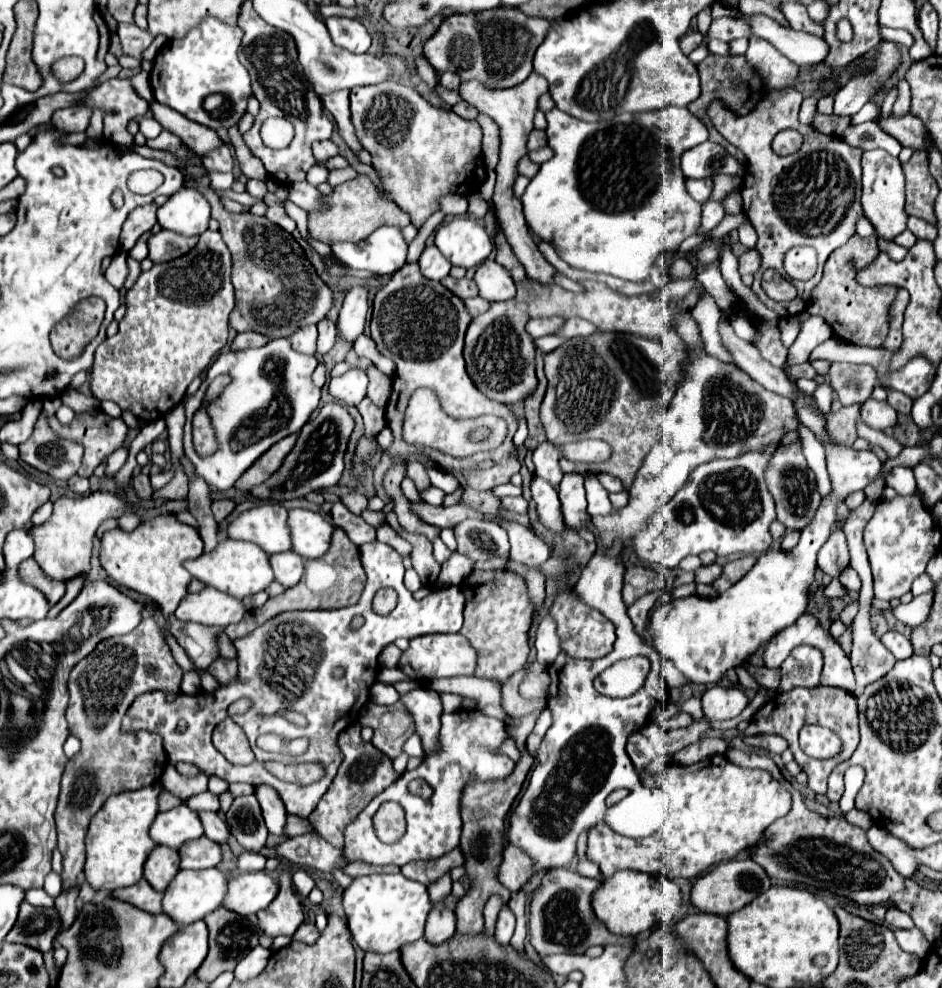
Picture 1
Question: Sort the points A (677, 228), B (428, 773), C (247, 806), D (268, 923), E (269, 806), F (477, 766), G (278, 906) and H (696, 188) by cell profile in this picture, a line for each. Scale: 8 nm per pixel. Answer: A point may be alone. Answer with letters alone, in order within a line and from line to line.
A
B F
C
D G
E
H

